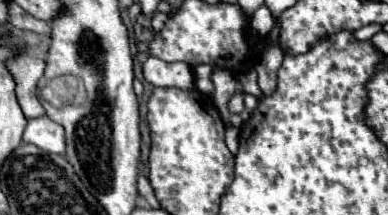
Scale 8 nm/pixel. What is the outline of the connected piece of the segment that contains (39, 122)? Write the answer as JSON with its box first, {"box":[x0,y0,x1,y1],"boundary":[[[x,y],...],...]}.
{"box":[23,116,65,154],"boundary":[[[47,116],[29,120],[29,124],[25,128],[25,134],[23,134],[23,140],[39,146],[45,152],[57,152],[57,154],[65,152],[63,128],[57,122],[49,120]]]}

